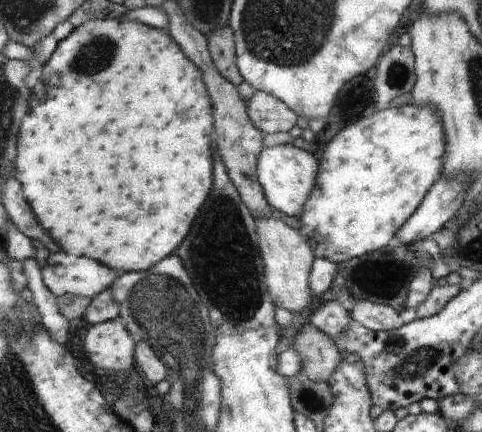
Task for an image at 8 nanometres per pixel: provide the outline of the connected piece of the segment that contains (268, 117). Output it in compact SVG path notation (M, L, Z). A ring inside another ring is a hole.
M256 90L246 108L251 123L264 134L289 131L298 118L280 99L261 90Z

